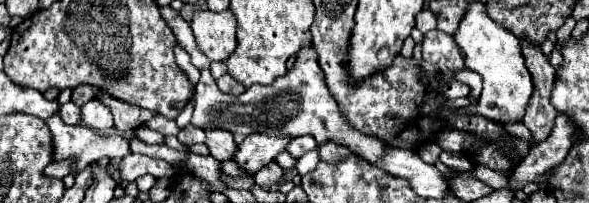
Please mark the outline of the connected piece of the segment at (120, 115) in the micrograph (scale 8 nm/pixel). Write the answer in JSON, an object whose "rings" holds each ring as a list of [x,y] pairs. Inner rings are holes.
{"rings":[[[99,93],[97,95],[99,101],[103,101],[111,111],[113,111],[113,117],[115,117],[115,127],[119,131],[131,131],[135,127],[139,127],[141,123],[149,121],[151,117],[155,117],[153,111],[145,111],[137,105],[129,105],[125,101],[117,101],[115,97],[109,97],[107,93]]]}

